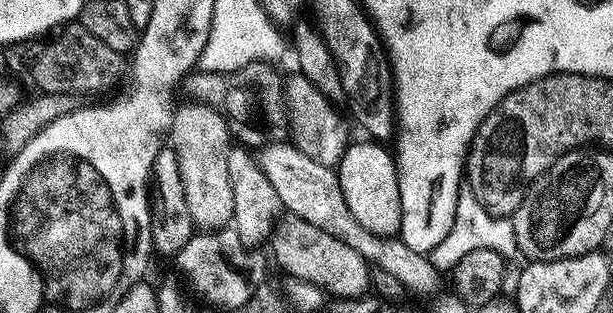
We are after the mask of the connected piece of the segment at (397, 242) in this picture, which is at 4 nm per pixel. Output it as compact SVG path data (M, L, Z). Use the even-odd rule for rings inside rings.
M291 143L265 145L258 150L257 160L261 171L265 171L269 183L273 183L273 191L277 191L284 210L290 216L305 219L305 223L313 223L313 227L329 231L333 239L349 243L349 247L360 253L368 265L389 271L389 275L401 279L404 290L431 293L438 287L441 273L428 254L405 247L401 239L373 235L365 231L365 227L361 227L357 219L353 219L353 211L349 211L349 203L345 203L345 195L341 191L338 172L332 166L313 163L309 155L305 155Z

